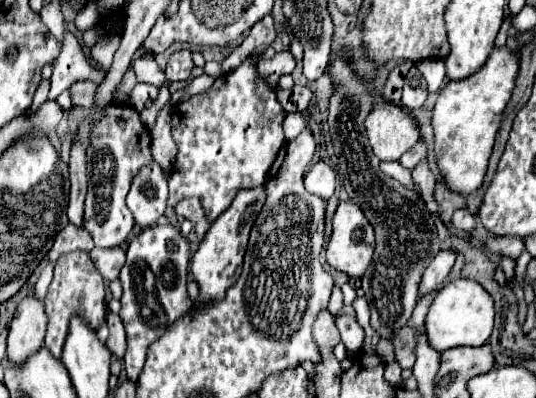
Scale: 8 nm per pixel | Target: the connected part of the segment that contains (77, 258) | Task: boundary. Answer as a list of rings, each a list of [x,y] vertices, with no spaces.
[[[73,251],[73,253],[65,253],[65,255],[59,257],[59,261],[55,263],[53,281],[51,281],[47,297],[45,297],[45,313],[47,313],[47,319],[49,319],[45,347],[51,351],[53,357],[59,357],[61,351],[63,351],[63,343],[65,343],[65,337],[67,337],[71,315],[81,313],[83,317],[87,317],[87,321],[95,329],[101,327],[103,317],[107,313],[105,285],[103,285],[103,277],[97,273],[89,253]]]

